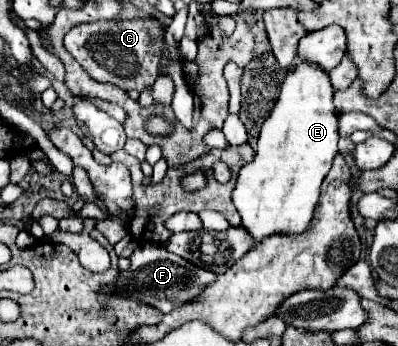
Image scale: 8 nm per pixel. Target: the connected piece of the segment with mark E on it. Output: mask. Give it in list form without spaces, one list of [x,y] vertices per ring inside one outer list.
[[[298,62],[294,72],[288,72],[284,78],[276,106],[262,124],[256,156],[240,168],[232,192],[234,206],[242,216],[242,226],[252,236],[254,246],[272,234],[284,234],[290,238],[298,236],[310,226],[312,212],[320,196],[320,184],[332,166],[334,154],[338,154],[338,114],[332,104],[332,90],[334,88],[326,72],[306,62]]]

